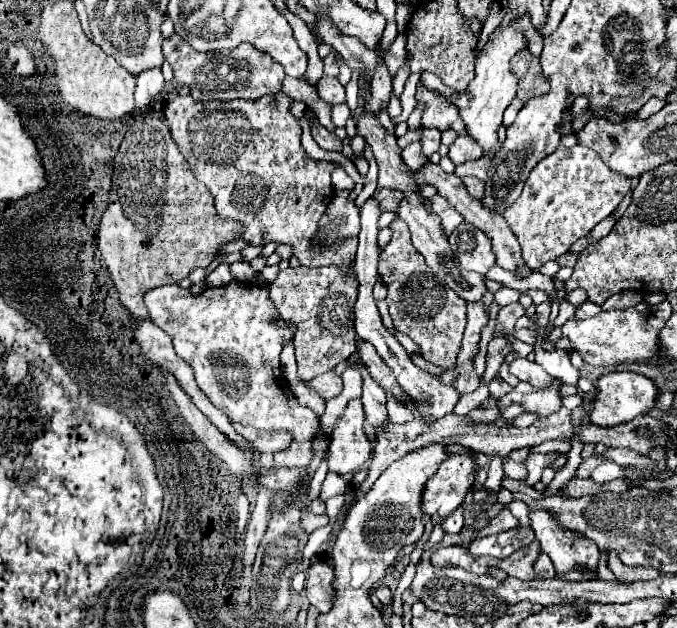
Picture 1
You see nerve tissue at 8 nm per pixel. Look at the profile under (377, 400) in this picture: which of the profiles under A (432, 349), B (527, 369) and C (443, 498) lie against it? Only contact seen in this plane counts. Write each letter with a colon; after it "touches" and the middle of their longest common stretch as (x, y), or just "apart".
A: apart
B: apart
C: apart

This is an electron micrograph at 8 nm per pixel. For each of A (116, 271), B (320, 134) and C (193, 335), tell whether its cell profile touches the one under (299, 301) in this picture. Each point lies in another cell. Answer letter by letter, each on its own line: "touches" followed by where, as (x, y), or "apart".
A: apart
B: apart
C: touches (278, 315)

